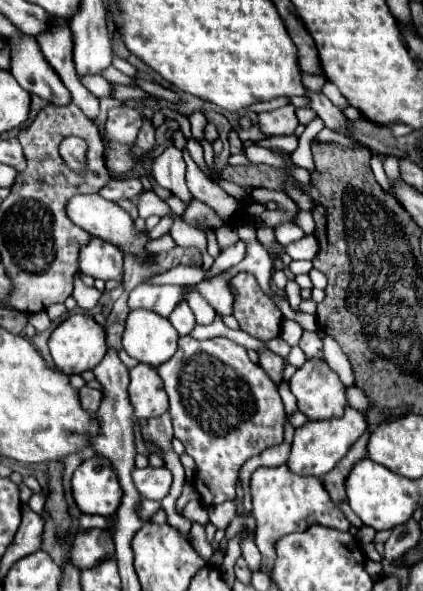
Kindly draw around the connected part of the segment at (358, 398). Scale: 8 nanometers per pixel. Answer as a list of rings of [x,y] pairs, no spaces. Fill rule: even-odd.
[[[348,388],[346,390],[348,394],[348,404],[360,412],[366,412],[368,410],[368,396],[364,396],[364,392],[360,392],[360,388]]]

